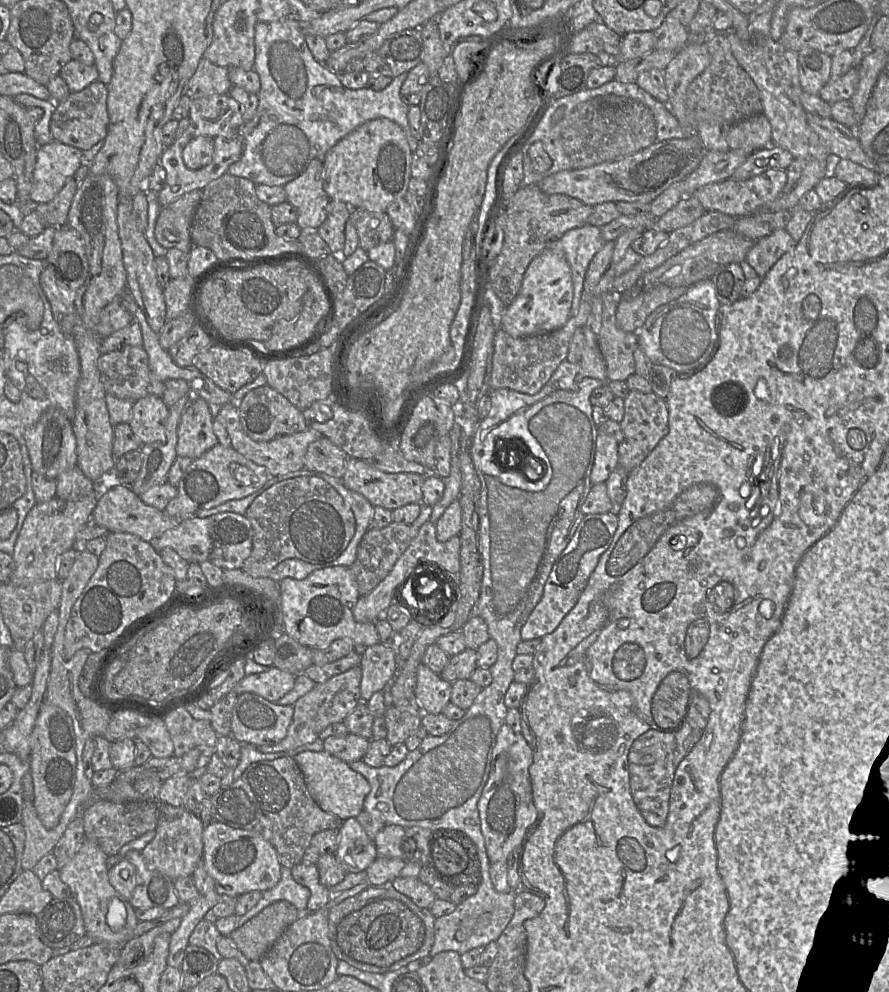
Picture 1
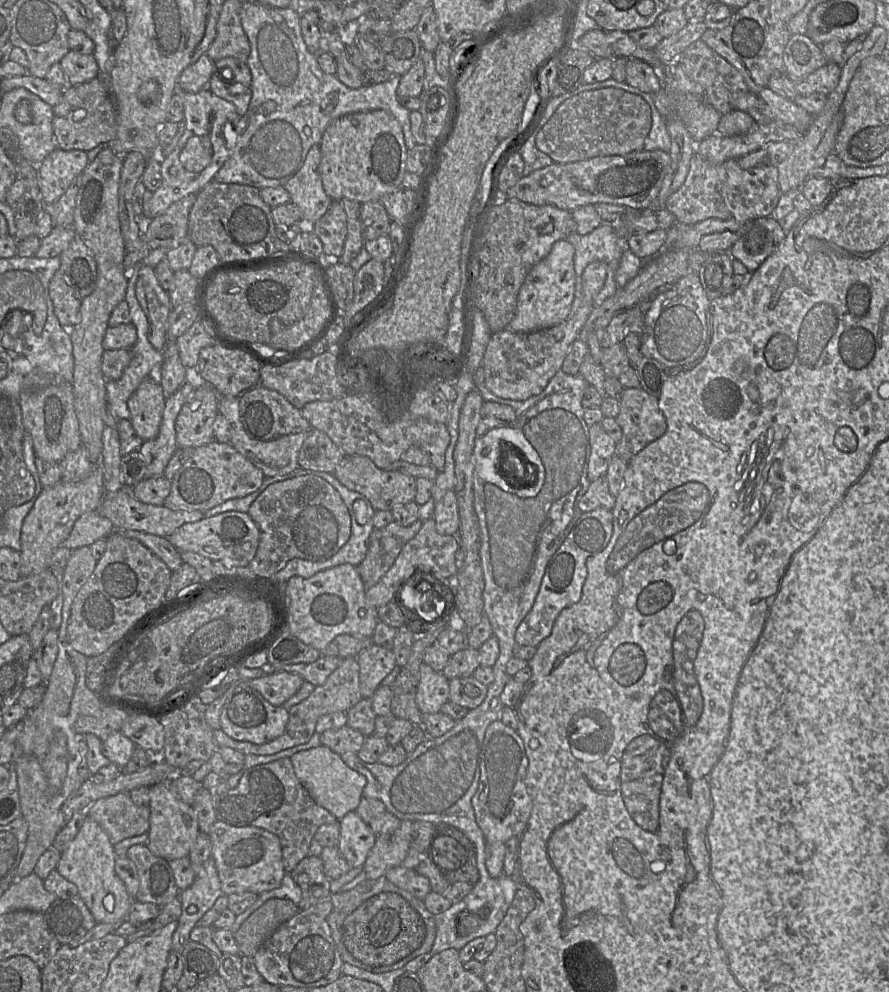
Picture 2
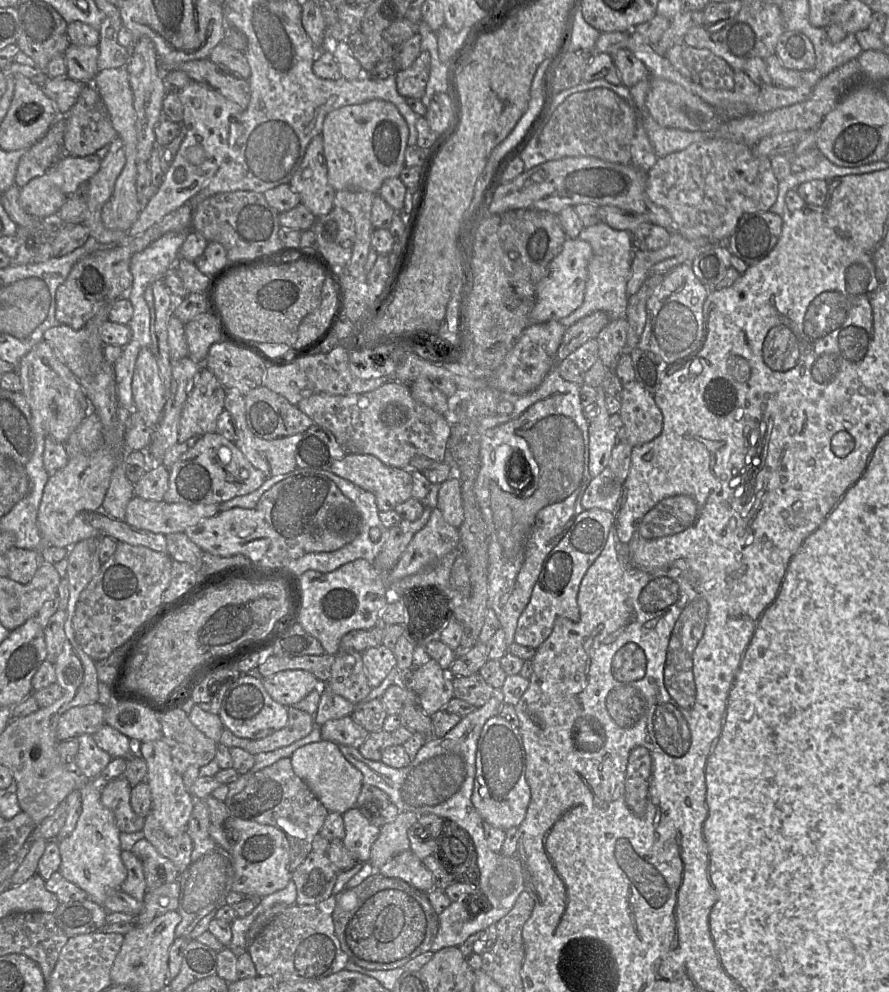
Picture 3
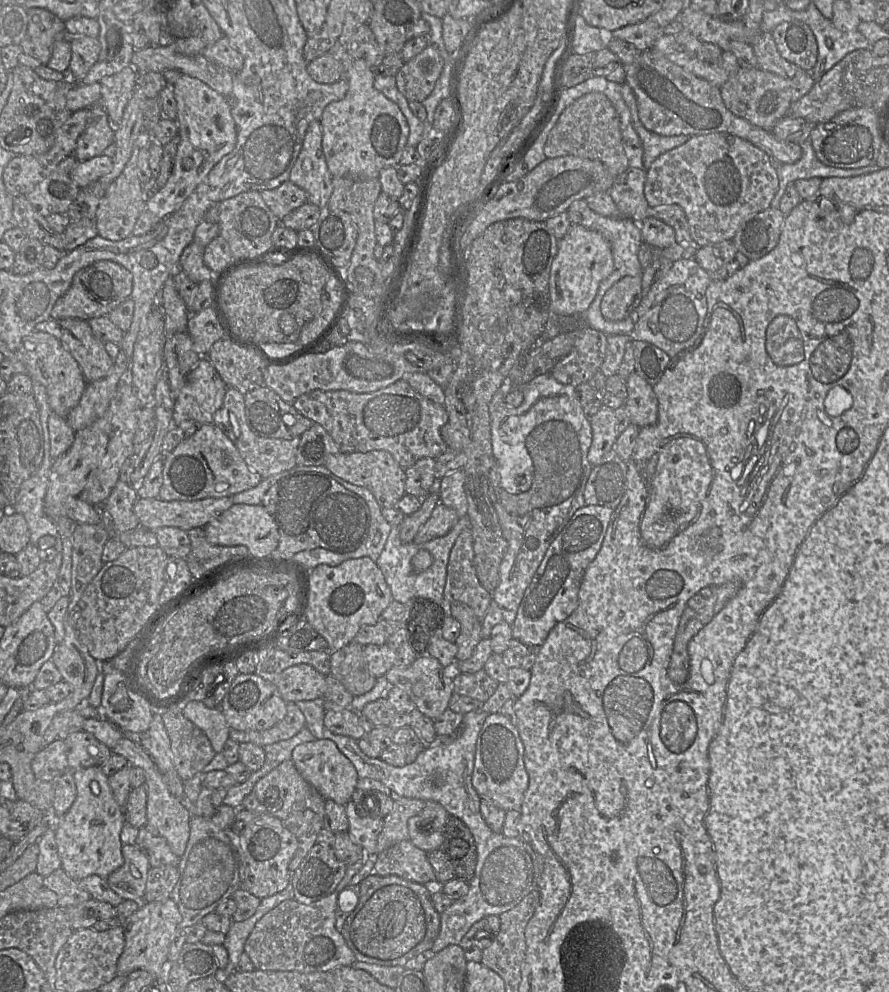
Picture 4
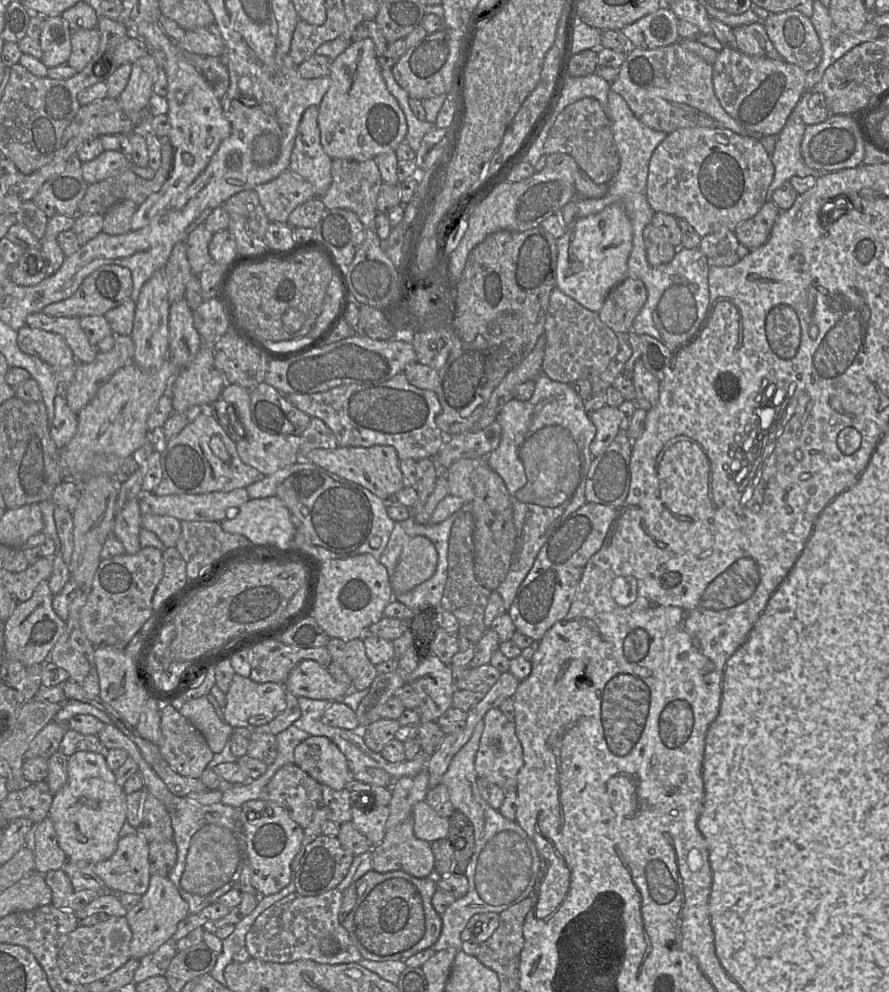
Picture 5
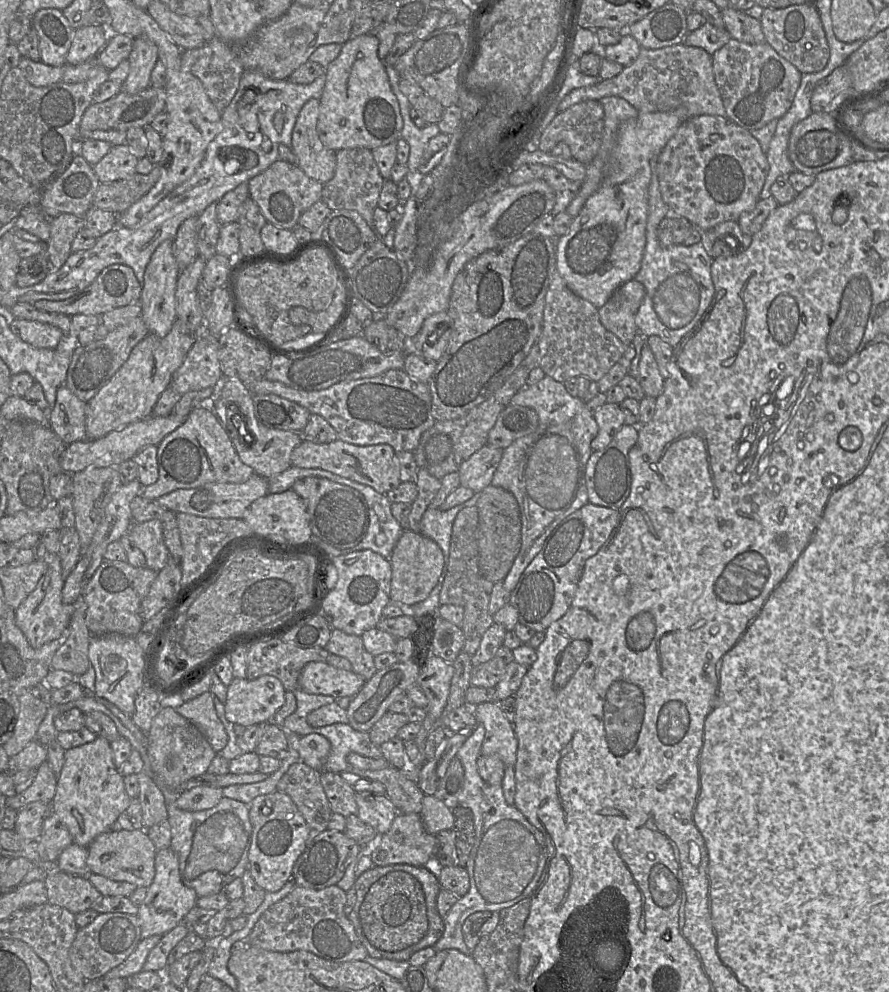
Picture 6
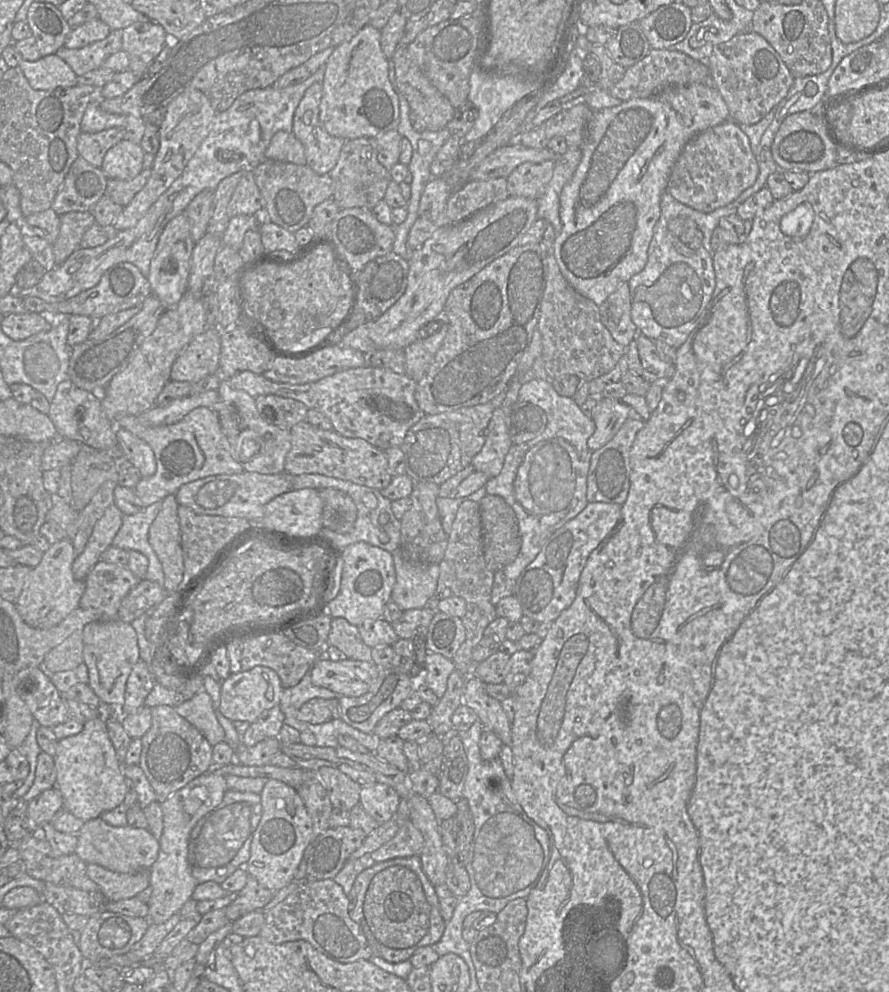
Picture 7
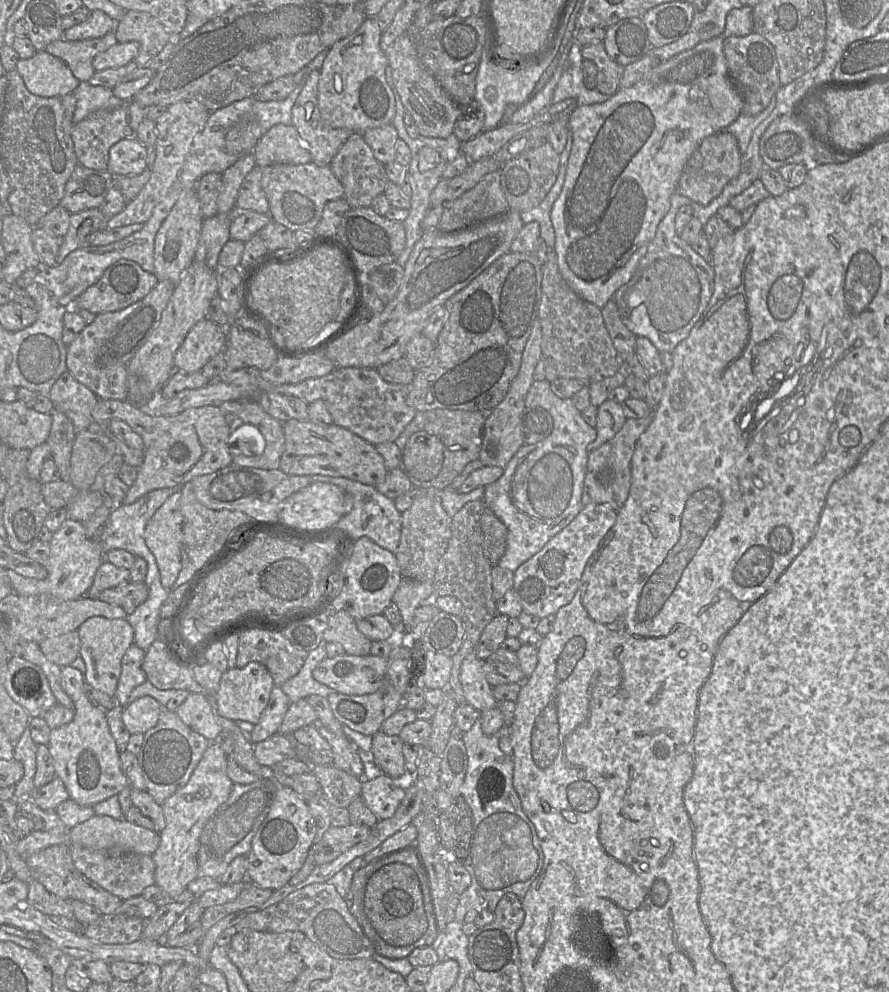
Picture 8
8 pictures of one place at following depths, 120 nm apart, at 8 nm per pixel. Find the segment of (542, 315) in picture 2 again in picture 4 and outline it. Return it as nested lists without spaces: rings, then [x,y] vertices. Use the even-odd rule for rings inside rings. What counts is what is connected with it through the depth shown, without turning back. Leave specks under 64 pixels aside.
[[[581,224],[572,225],[558,241],[558,253],[550,271],[551,316],[573,315],[587,310],[597,294],[600,283],[612,273],[613,269],[612,250],[602,234],[589,230]]]

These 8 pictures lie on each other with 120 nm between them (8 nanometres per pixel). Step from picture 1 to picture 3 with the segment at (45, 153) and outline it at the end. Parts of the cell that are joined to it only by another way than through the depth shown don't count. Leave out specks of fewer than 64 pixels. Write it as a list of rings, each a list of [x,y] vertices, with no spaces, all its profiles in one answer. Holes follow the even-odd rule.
[[[62,155],[52,166],[52,180],[69,196],[82,183],[88,183],[100,169],[101,159],[96,155],[85,157],[72,157]]]

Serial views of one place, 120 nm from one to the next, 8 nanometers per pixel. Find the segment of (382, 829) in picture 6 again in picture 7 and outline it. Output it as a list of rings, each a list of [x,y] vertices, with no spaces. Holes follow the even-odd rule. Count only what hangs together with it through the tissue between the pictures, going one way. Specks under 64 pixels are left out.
[[[376,782],[361,788],[359,804],[379,824],[382,824],[391,819],[401,799],[393,787]]]

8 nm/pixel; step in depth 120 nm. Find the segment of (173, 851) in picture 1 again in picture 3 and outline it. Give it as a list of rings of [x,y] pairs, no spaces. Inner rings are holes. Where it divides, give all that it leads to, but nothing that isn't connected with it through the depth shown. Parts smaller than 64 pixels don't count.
[[[162,738],[143,742],[139,748],[139,755],[147,765],[145,781],[151,792],[151,813],[168,836],[175,837],[186,832],[195,799],[186,789],[182,775],[173,766],[169,745]]]

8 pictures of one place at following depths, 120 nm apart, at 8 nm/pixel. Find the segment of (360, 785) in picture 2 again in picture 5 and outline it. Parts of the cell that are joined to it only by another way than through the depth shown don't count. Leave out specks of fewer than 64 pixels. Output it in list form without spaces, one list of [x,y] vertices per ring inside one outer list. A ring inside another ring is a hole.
[[[310,736],[294,749],[294,763],[321,785],[342,790],[353,779],[346,757],[325,736]]]

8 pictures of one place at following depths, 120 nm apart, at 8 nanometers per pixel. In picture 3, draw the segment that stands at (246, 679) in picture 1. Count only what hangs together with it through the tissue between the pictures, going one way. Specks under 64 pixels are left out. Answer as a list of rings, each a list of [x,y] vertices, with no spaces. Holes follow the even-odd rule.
[[[284,670],[262,679],[271,698],[285,707],[292,706],[320,687],[319,680],[306,670]]]

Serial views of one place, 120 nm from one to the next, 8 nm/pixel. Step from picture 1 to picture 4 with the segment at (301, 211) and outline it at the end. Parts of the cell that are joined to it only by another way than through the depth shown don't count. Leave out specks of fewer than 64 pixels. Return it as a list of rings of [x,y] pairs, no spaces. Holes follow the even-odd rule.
[[[313,121],[307,128],[289,181],[306,192],[307,202],[325,209],[333,192],[332,178],[322,150],[320,121]]]

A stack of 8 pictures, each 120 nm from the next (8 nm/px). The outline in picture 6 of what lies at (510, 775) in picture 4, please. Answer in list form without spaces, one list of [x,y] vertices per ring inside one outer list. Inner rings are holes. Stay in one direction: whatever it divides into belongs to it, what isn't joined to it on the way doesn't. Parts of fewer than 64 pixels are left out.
[[[483,702],[473,707],[474,714],[485,729],[482,755],[498,756],[505,767],[514,767],[518,740],[513,724],[507,719],[498,702]]]

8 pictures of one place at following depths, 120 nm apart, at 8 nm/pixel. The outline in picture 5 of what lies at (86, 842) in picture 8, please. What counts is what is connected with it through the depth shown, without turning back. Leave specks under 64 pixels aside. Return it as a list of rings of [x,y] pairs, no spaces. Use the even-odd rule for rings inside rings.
[[[138,833],[118,840],[115,853],[107,860],[93,865],[93,871],[115,894],[146,893],[151,878],[149,842]]]

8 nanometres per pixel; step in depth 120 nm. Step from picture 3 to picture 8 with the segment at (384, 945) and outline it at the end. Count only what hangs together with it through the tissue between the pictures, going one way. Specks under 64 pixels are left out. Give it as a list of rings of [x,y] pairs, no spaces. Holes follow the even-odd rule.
[[[393,862],[384,865],[369,879],[365,892],[365,914],[380,937],[397,947],[418,941],[428,928],[419,878],[410,866]]]

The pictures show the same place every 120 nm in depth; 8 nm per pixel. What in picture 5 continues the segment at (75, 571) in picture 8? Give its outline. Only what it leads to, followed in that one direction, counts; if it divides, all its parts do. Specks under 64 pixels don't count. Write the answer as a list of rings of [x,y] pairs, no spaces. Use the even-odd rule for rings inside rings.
[[[43,580],[35,588],[30,599],[16,606],[3,624],[3,651],[6,656],[27,666],[50,661],[50,651],[65,630],[65,621],[53,610],[53,597],[48,580]]]

